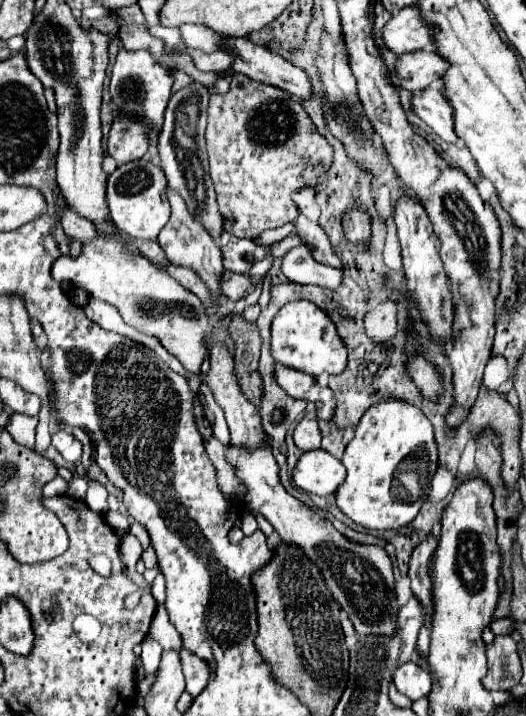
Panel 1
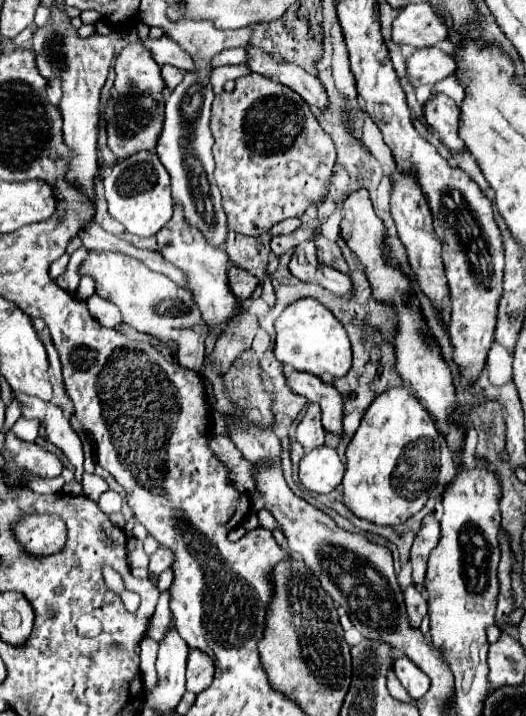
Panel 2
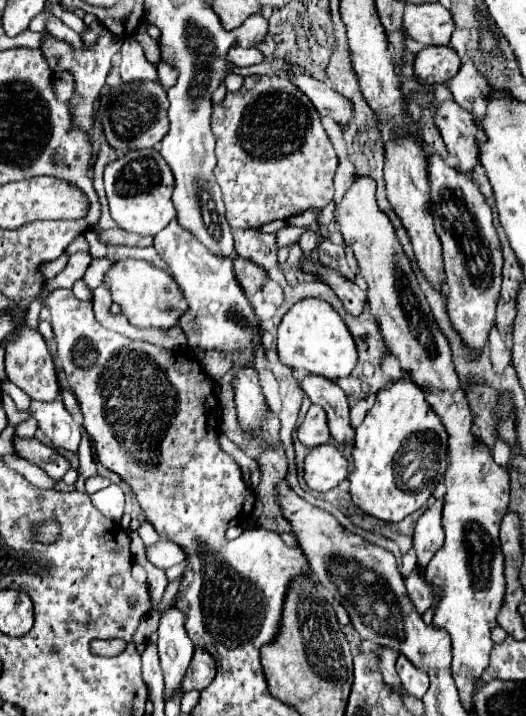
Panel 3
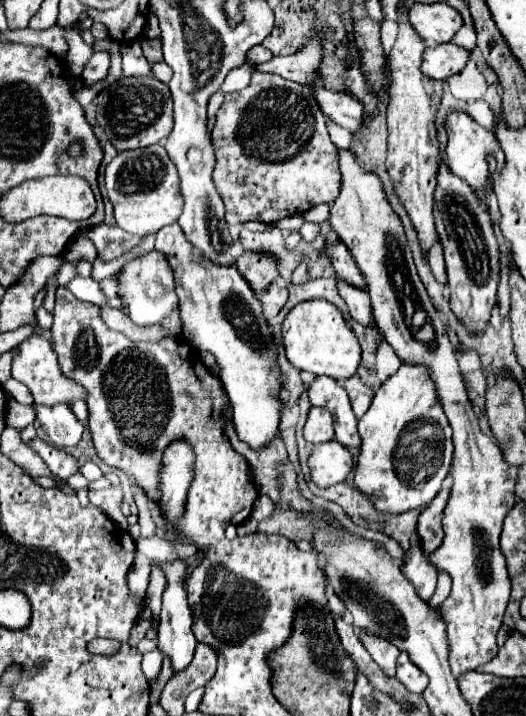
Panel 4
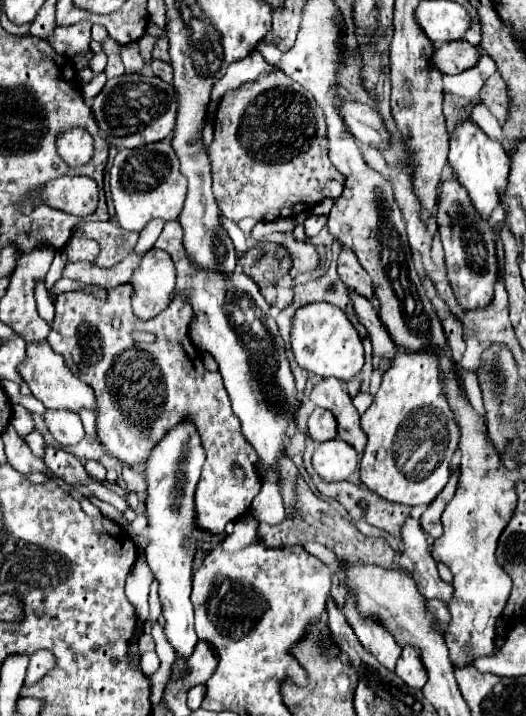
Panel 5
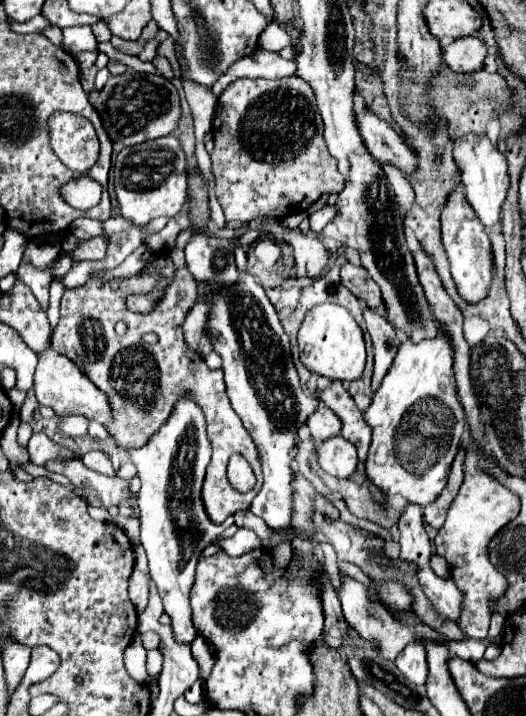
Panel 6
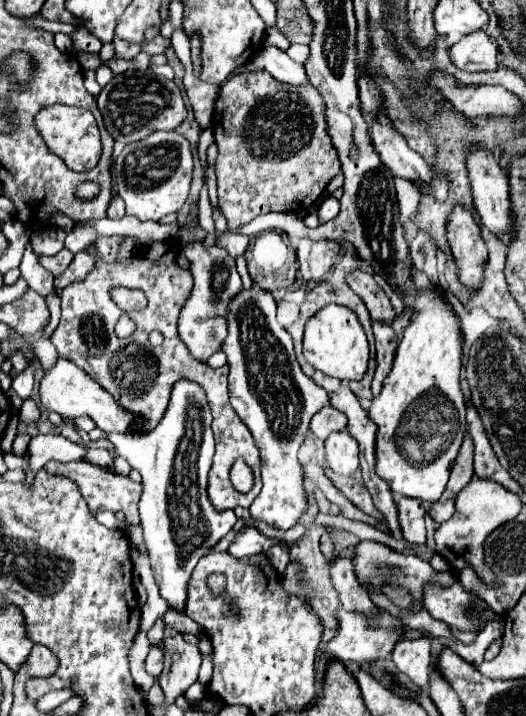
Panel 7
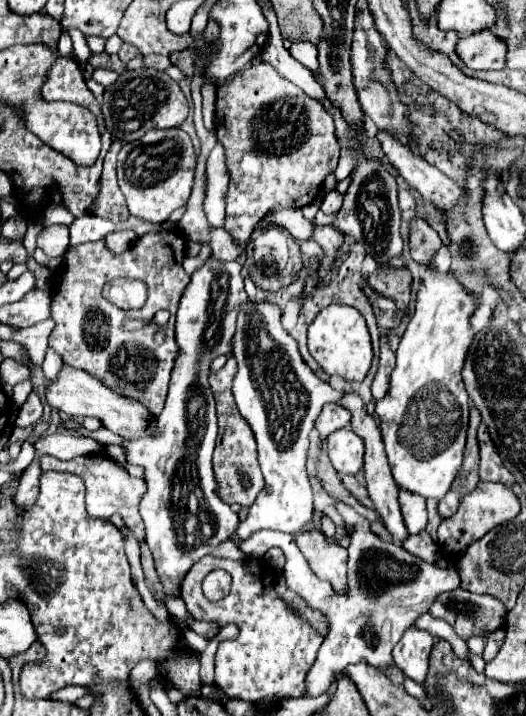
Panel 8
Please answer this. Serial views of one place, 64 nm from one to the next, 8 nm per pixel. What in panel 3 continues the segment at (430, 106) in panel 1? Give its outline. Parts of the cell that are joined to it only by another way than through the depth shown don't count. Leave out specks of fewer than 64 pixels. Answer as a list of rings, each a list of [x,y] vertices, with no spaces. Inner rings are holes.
[[[446,100],[438,106],[436,126],[440,128],[448,154],[458,160],[456,168],[462,174],[472,174],[480,164],[480,144],[486,140],[486,134],[476,124],[474,116],[454,100]]]

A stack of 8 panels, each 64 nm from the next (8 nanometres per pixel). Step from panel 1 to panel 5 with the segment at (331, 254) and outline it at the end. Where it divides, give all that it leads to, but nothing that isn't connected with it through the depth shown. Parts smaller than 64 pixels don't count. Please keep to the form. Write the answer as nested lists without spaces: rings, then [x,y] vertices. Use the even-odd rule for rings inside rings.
[[[342,250],[340,258],[338,258],[338,276],[352,292],[368,298],[370,302],[376,302],[372,280],[368,276],[368,272],[364,272],[364,268],[360,266],[360,262],[356,260],[356,256],[352,252]]]

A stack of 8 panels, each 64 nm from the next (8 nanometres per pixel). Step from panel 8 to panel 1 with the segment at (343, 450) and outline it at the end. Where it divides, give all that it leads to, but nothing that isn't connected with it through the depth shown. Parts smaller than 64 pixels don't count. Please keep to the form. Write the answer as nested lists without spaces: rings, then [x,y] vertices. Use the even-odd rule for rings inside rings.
[[[322,448],[304,452],[292,472],[294,484],[298,488],[318,496],[328,496],[336,492],[338,486],[344,482],[344,476],[344,464]]]

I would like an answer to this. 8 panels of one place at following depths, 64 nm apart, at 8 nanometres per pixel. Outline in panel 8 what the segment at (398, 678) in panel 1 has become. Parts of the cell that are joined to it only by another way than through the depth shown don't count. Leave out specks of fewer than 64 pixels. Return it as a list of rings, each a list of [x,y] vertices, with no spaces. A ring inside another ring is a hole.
[[[410,626],[392,652],[396,666],[408,678],[422,684],[424,676],[428,672],[428,654],[430,654],[432,644],[434,644],[434,638],[430,632]]]

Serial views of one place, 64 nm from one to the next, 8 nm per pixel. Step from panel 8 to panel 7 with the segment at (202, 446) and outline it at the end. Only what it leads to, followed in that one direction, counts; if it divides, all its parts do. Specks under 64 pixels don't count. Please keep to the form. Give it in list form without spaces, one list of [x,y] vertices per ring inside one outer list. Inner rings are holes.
[[[190,242],[184,246],[184,254],[190,260],[194,288],[192,288],[184,308],[180,310],[178,334],[180,334],[180,340],[186,344],[186,348],[190,350],[190,354],[198,362],[206,362],[212,354],[222,350],[222,342],[228,336],[228,322],[226,322],[224,314],[228,314],[230,302],[236,298],[236,294],[240,294],[242,280],[236,270],[234,258],[230,258],[218,246],[204,248],[202,242]],[[188,378],[178,380],[172,386],[172,396],[166,408],[166,414],[158,422],[158,426],[138,438],[132,436],[112,436],[114,446],[122,458],[128,460],[132,468],[142,474],[142,498],[140,498],[140,520],[144,530],[144,542],[150,552],[152,572],[156,576],[156,584],[160,588],[160,596],[168,600],[170,608],[184,610],[186,600],[186,584],[198,560],[214,550],[214,546],[234,528],[236,514],[234,510],[218,510],[208,498],[208,472],[212,468],[214,456],[214,434],[212,434],[212,412],[210,402],[206,398],[204,388]]]

